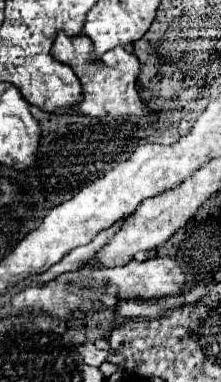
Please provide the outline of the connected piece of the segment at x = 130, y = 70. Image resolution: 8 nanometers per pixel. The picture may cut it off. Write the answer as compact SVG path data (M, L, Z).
M63 33L57 35L53 47L51 47L51 55L69 65L71 69L75 69L75 75L81 81L83 87L83 103L79 103L75 109L81 111L83 115L90 118L104 118L107 115L111 117L124 116L143 116L143 101L137 93L137 75L139 75L139 61L133 53L127 53L123 47L115 47L111 51L107 51L105 55L97 57L93 51L93 41L89 37L67 37Z

